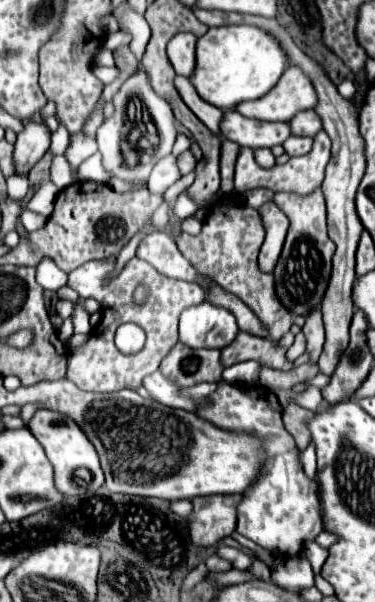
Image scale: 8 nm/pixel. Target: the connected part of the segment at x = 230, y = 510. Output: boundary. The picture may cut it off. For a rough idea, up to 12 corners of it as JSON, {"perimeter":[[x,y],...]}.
{"perimeter":[[242,494],[194,498],[190,540],[214,546],[236,530]]}

